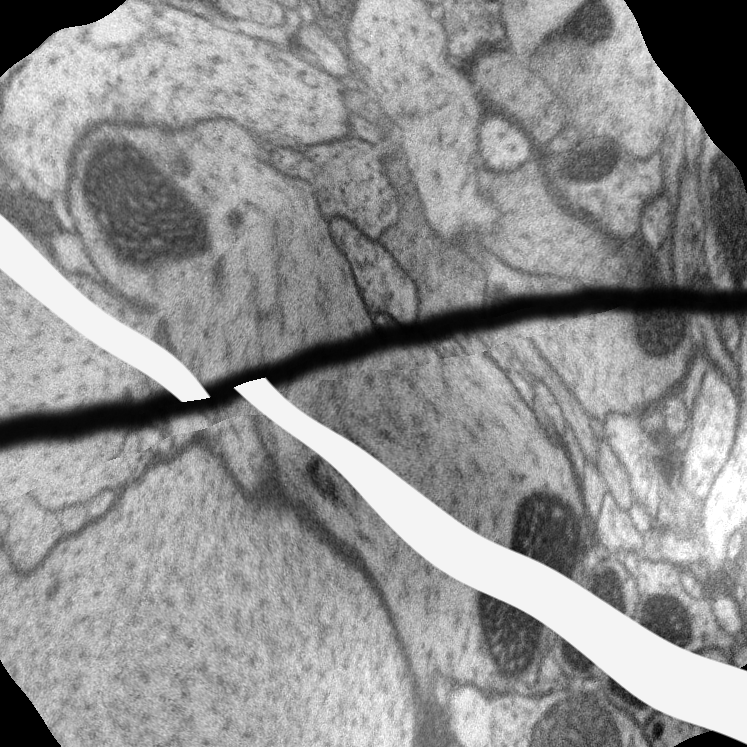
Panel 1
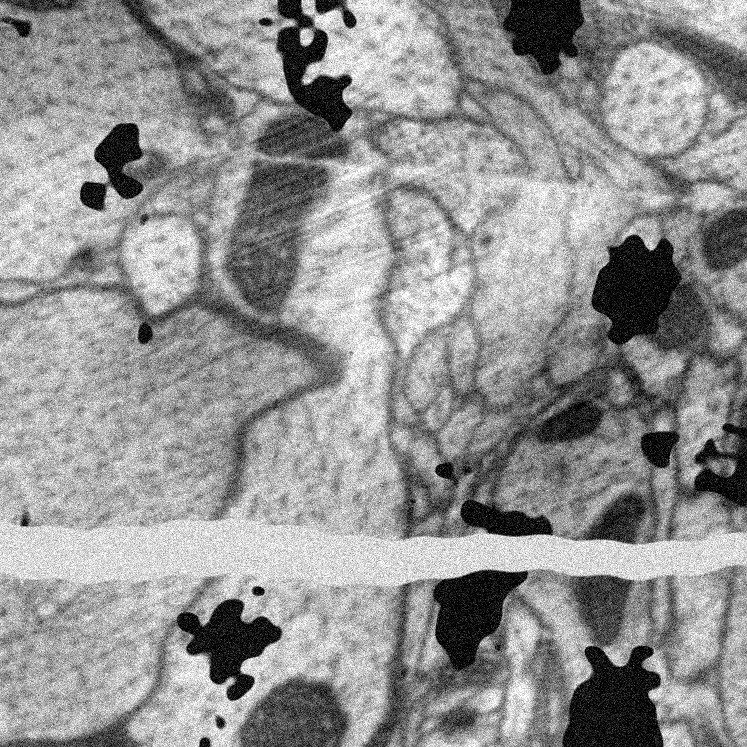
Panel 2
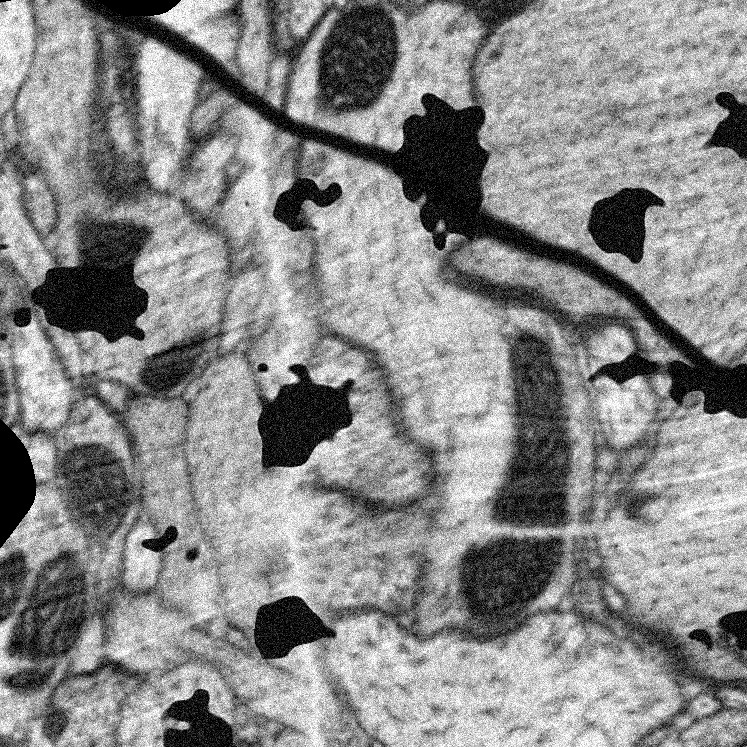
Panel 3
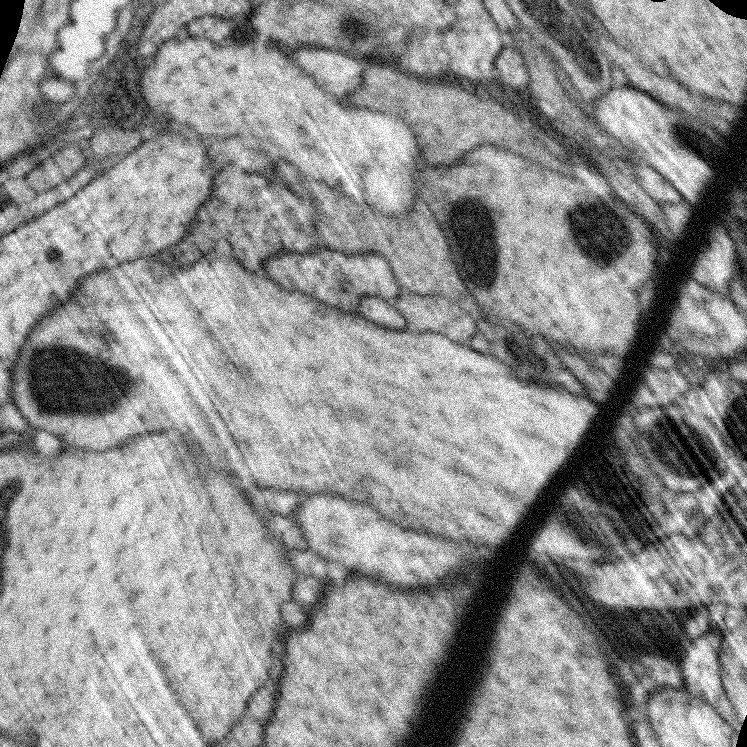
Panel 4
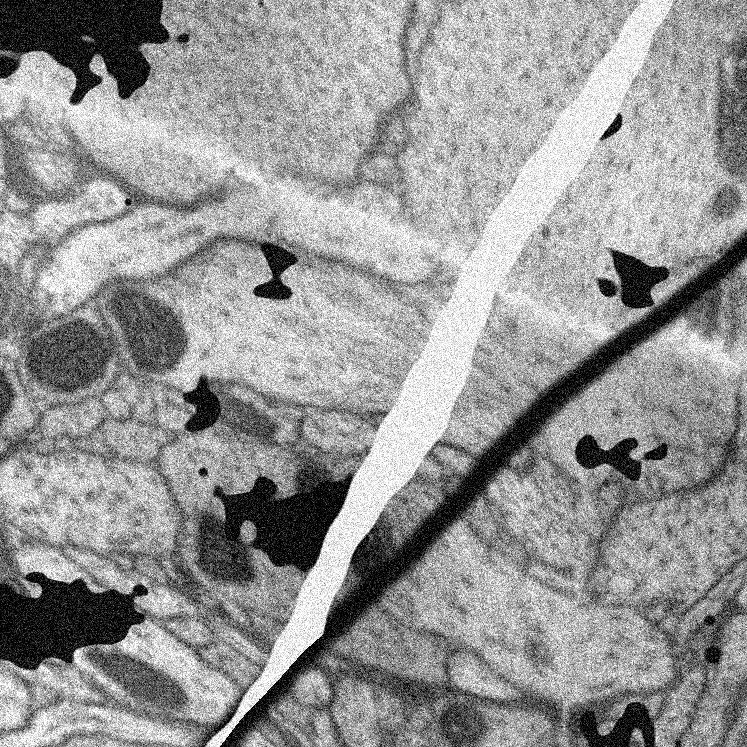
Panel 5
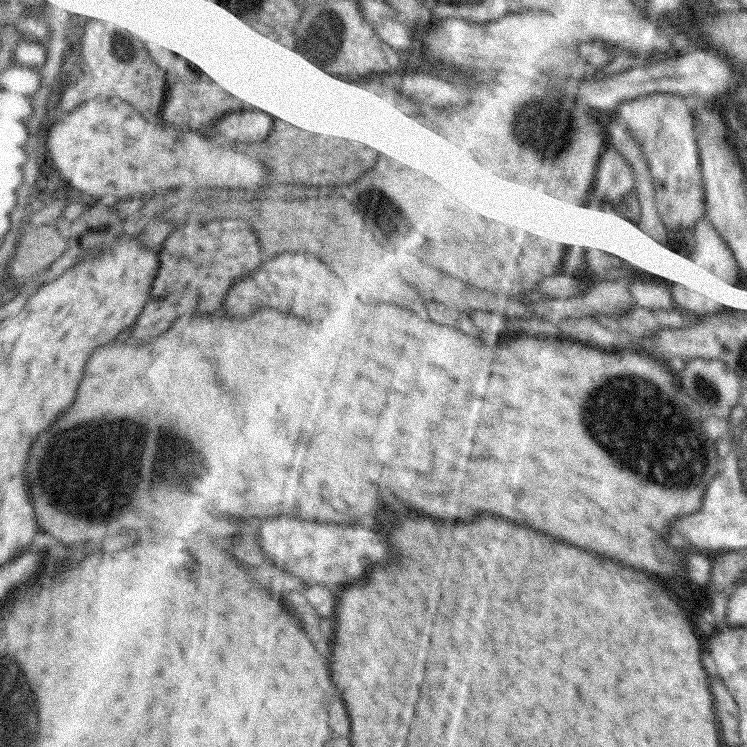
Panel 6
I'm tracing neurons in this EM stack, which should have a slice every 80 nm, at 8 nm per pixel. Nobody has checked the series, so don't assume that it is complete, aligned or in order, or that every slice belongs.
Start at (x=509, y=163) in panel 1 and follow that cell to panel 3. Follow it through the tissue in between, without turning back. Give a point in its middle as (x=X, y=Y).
(x=143, y=555)

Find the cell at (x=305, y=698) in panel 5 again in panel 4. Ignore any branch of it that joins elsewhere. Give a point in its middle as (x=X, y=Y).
(x=512, y=71)

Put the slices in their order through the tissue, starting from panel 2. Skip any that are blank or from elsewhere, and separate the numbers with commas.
2, 3, 6, 1, 4, 5

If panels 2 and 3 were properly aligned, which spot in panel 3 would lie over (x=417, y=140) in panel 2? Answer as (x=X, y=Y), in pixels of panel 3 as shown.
(x=392, y=584)

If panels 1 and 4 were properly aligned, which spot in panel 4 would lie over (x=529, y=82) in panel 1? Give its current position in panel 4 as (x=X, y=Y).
(x=298, y=18)

